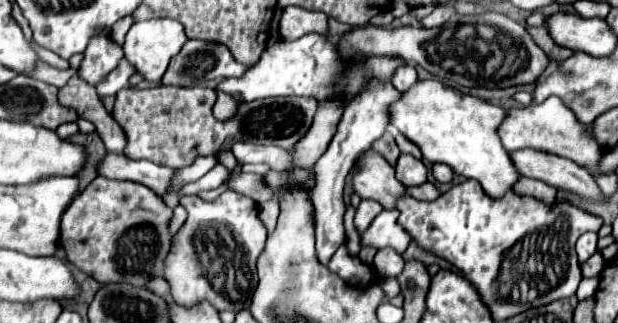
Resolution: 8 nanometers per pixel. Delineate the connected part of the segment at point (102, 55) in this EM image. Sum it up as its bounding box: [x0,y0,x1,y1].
[79,30,123,84]

